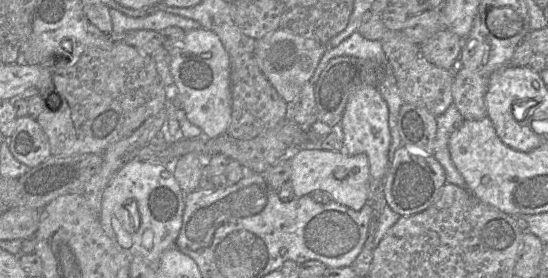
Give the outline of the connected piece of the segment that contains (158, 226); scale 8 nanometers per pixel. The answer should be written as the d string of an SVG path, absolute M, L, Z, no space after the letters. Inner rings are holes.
M132 158L114 174L104 191L100 213L101 227L114 242L131 255L131 258L135 254L140 254L147 262L157 262L165 250L175 246L182 226L185 193L172 173L173 164ZM130 202L136 202L140 215L139 226L132 232L124 227L123 217L123 206ZM147 229L154 233L149 249L143 246L143 234Z

